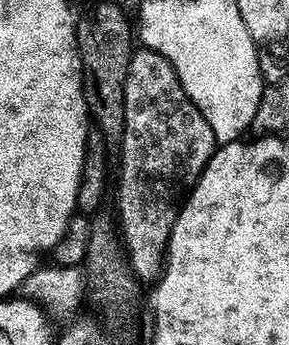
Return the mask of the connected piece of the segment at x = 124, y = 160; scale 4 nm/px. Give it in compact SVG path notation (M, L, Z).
M137 48L130 59L124 84L124 136L120 138L118 148L120 186L116 189L116 209L120 212L118 229L122 234L126 260L137 281L156 283L164 272L168 240L180 214L180 206L196 185L217 144L210 123L206 123L202 111L198 111L196 104L186 95L172 64L152 49Z

